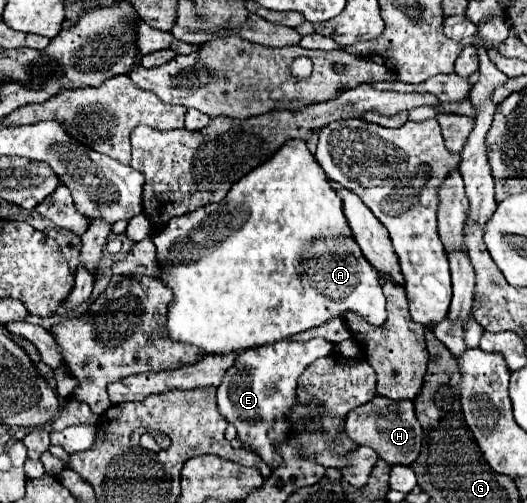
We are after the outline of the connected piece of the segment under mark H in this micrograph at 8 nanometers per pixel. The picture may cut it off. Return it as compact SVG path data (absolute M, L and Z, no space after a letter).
M374 396L374 400L370 400L368 404L354 408L346 416L346 434L354 438L356 444L374 448L378 456L386 460L388 464L410 466L418 458L422 448L422 426L416 420L414 404L412 402L394 404L392 400L386 400L384 396Z

